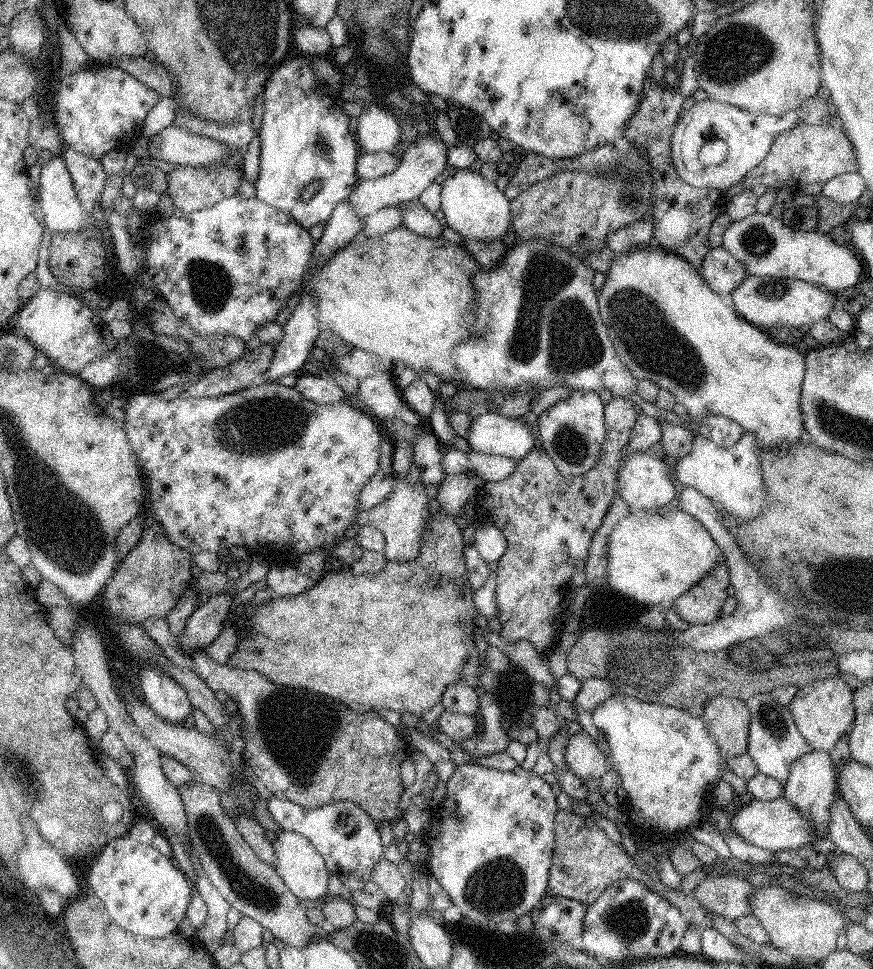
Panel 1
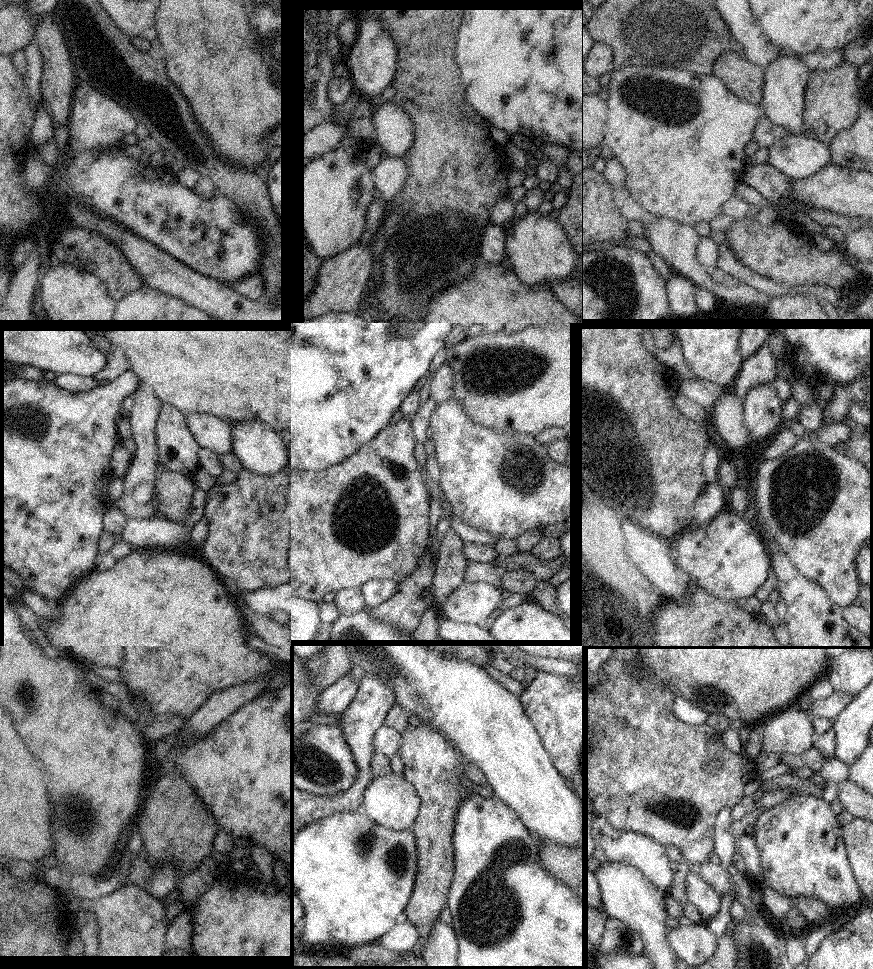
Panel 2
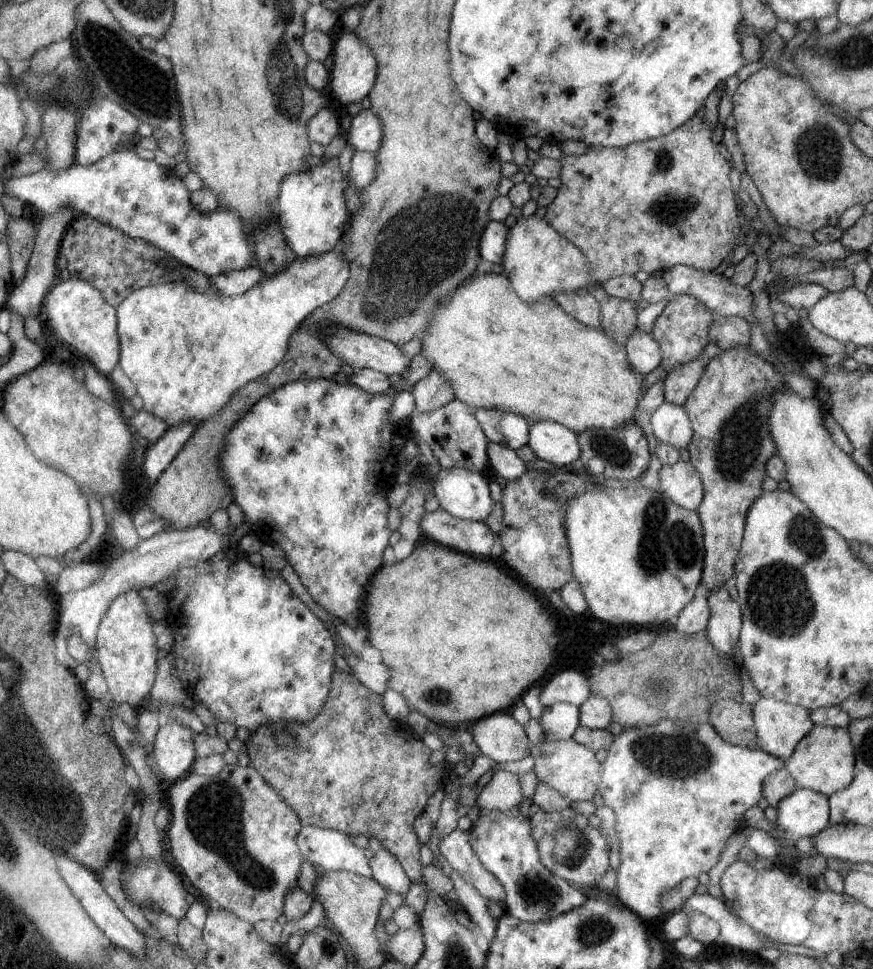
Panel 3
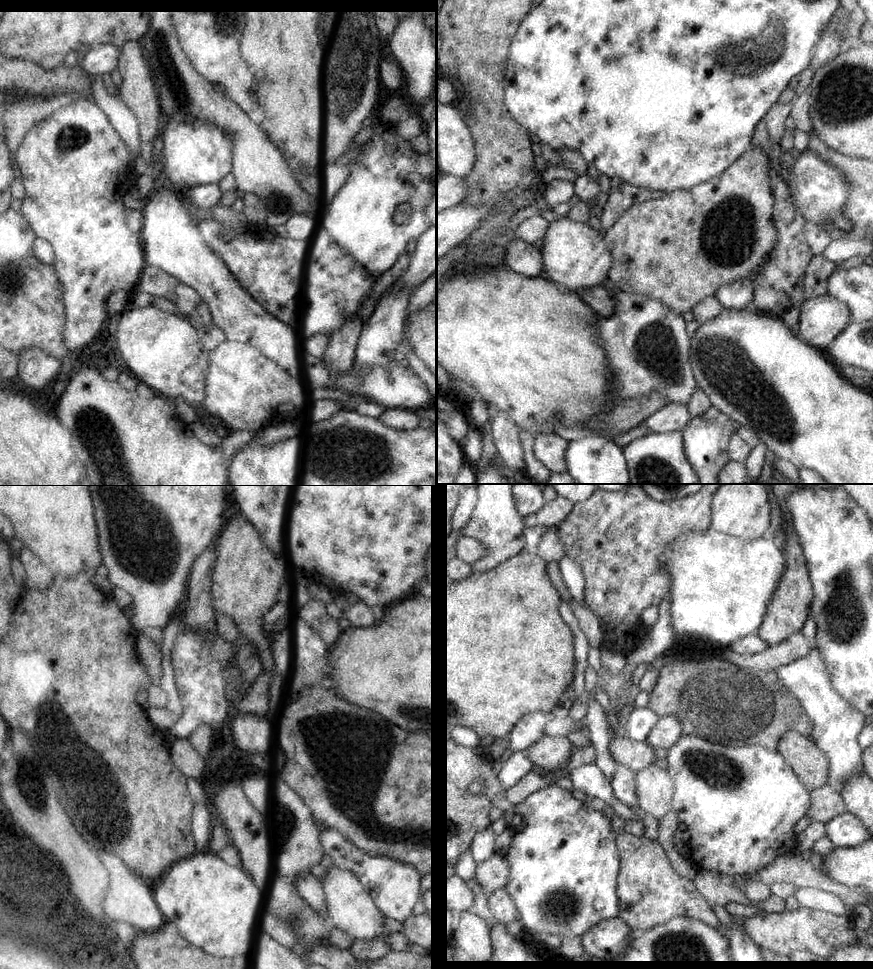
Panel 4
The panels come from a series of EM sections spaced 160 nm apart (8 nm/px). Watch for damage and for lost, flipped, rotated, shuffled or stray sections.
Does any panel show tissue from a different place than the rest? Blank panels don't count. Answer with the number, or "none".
none

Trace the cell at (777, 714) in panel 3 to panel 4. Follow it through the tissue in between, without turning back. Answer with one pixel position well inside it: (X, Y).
(862, 798)

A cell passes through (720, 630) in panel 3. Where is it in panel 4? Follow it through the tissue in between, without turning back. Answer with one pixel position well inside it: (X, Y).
(836, 723)

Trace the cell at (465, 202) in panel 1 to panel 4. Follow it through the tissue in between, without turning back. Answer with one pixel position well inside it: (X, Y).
(575, 255)

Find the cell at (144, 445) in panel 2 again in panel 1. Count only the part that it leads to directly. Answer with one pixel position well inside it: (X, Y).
(403, 519)

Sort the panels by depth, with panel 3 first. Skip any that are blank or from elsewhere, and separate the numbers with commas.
3, 2, 4, 1

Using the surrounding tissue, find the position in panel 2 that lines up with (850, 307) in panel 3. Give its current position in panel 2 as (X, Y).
(547, 623)

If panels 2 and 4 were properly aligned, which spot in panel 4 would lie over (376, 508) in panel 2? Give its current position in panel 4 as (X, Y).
(739, 226)

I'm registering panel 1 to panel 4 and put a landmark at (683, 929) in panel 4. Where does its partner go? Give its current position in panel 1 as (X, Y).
(618, 899)

